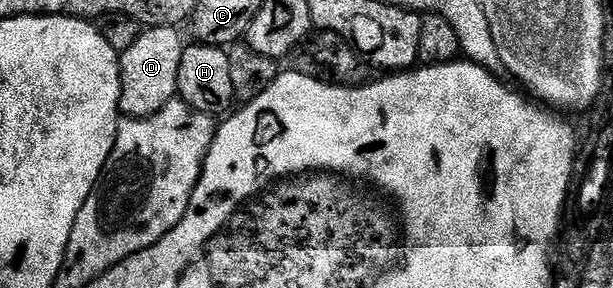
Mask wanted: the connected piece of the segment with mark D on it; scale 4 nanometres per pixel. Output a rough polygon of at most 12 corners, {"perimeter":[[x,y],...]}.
{"perimeter":[[142,29],[120,51],[120,113],[178,97],[181,32]]}

